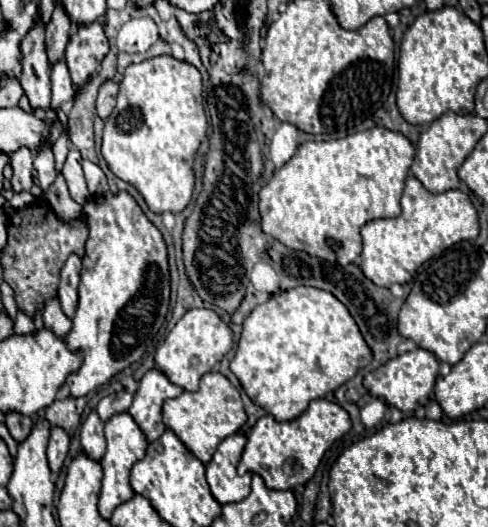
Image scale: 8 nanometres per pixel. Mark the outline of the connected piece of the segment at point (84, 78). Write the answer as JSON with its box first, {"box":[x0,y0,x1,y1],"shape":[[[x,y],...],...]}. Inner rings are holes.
{"box":[65,21,109,89],"shape":[[[99,21],[79,25],[67,43],[65,61],[71,71],[73,83],[81,89],[101,67],[101,59],[107,55],[109,43]]]}

